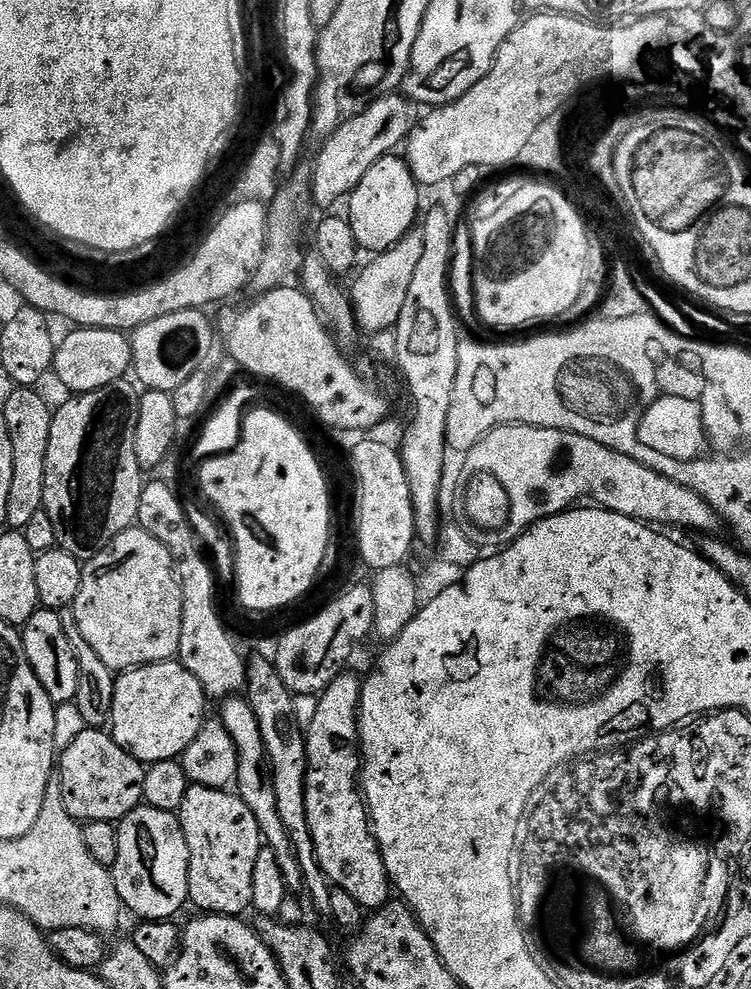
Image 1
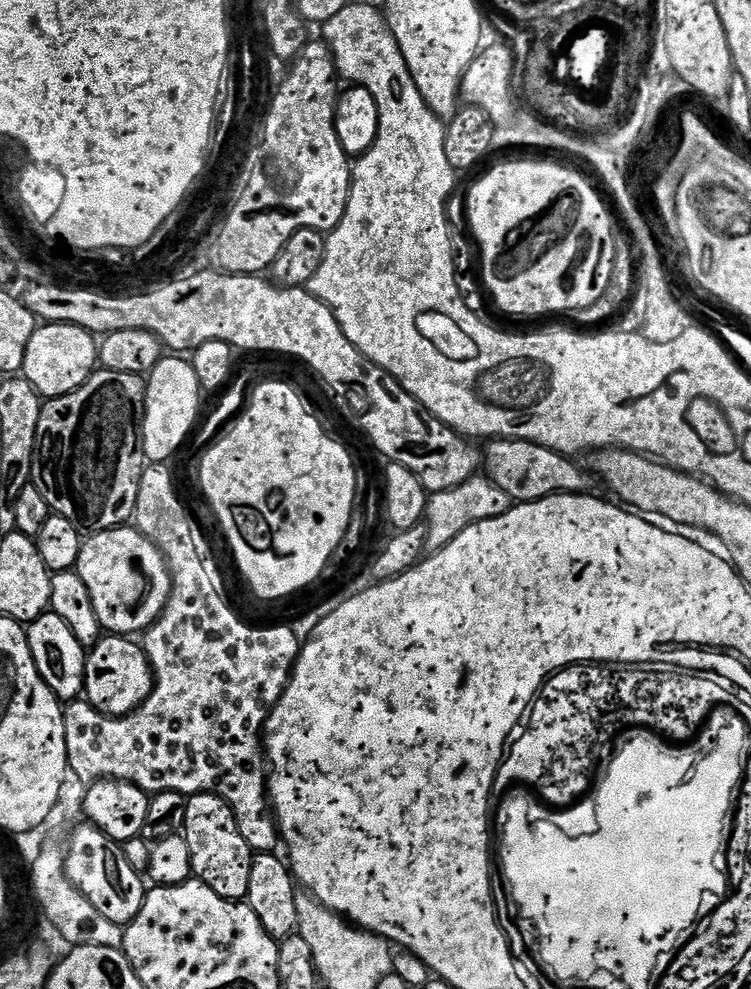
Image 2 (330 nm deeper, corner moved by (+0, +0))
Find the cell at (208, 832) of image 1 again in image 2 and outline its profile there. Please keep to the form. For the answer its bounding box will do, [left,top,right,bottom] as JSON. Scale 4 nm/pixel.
[182,792,254,901]

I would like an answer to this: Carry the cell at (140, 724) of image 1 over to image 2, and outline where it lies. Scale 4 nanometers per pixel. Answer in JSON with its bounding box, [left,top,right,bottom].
[83,634,153,716]

